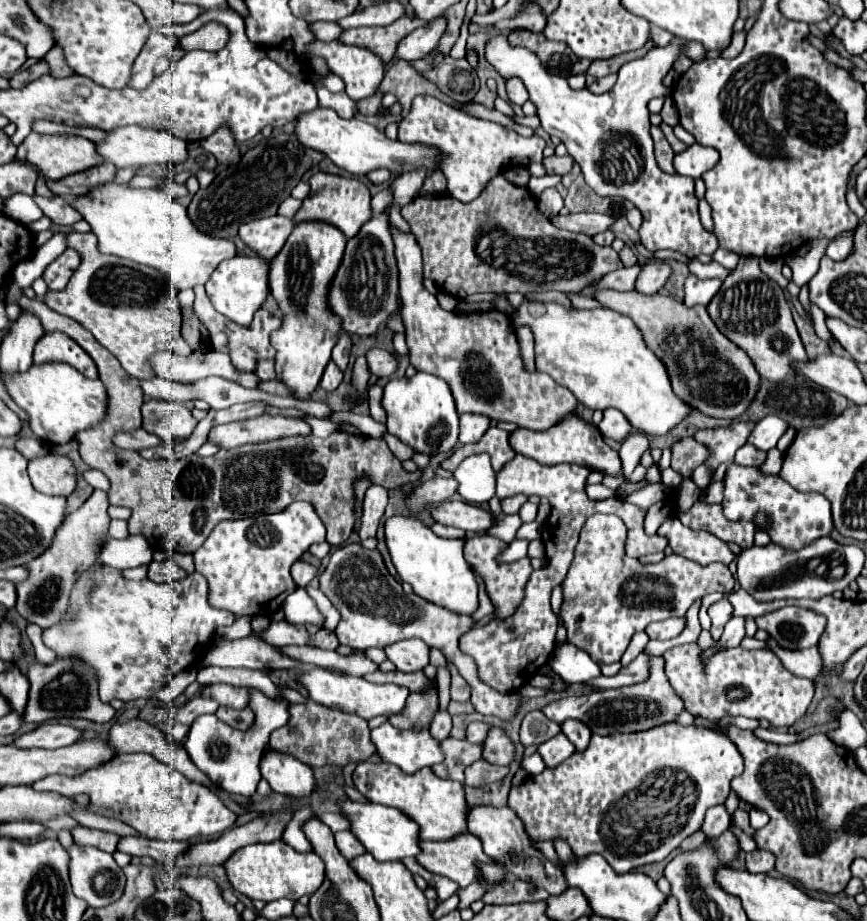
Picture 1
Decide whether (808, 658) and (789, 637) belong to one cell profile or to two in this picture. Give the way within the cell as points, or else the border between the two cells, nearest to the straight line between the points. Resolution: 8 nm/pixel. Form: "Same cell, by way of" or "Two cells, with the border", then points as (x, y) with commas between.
Two cells, with the border (770, 638), (773, 639), (773, 641), (776, 641), (777, 645), (780, 648), (790, 650), (791, 653), (796, 650), (808, 649), (818, 644)

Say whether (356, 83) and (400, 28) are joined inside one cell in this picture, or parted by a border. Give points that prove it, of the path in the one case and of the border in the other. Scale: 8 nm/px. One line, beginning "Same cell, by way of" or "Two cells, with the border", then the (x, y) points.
Two cells, with the border (338, 40), (339, 43), (367, 48), (369, 51), (375, 52), (375, 55), (382, 59), (383, 65), (386, 68)

